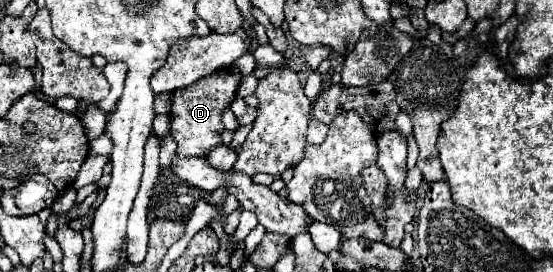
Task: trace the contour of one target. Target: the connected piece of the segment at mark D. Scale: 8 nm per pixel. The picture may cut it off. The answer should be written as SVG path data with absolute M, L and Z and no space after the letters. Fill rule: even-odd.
M236 68L216 70L194 84L172 92L172 108L170 108L170 128L172 138L178 142L180 156L204 156L210 148L222 144L222 112L230 108L236 98L242 74Z

